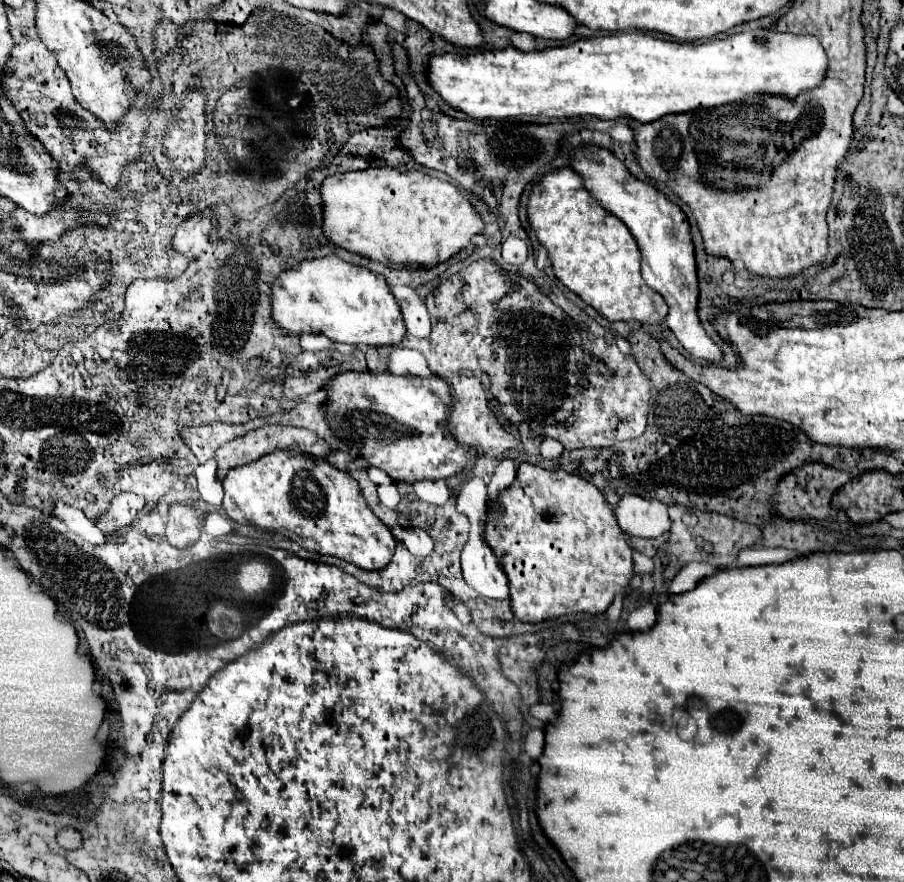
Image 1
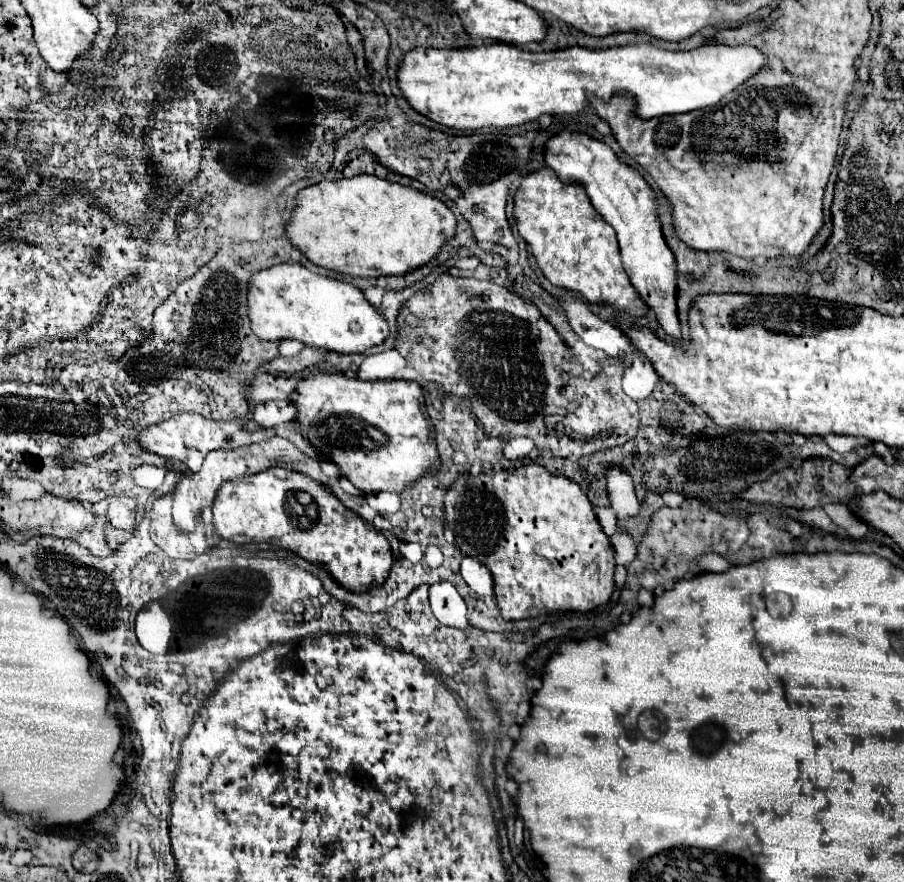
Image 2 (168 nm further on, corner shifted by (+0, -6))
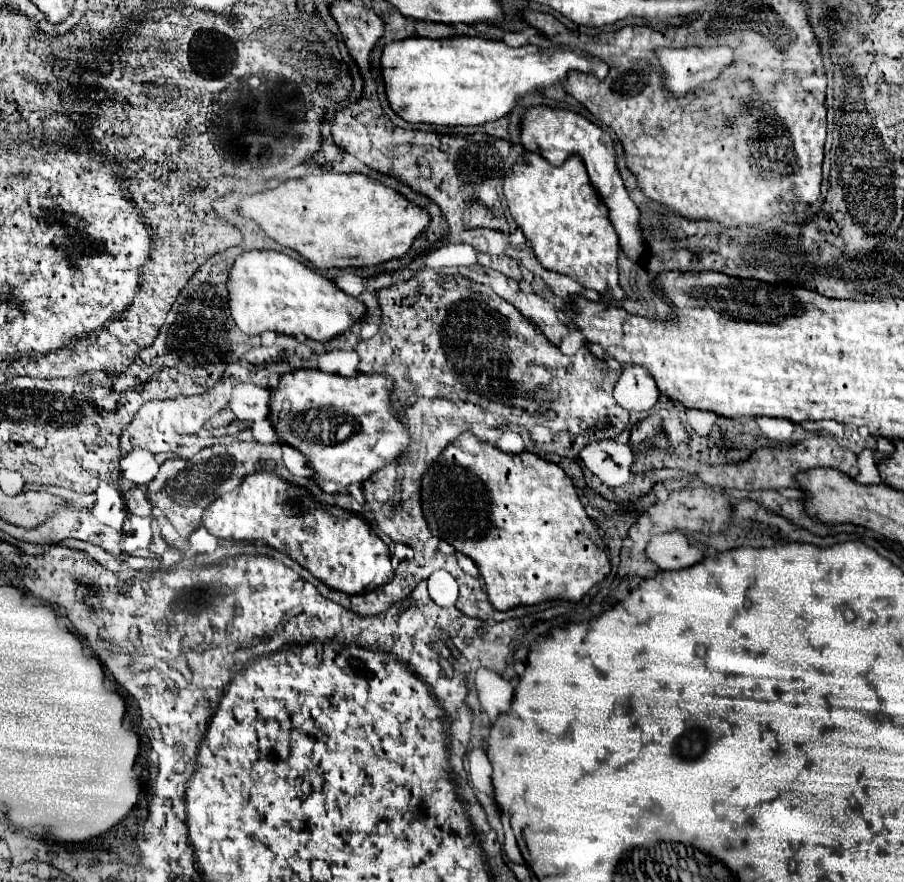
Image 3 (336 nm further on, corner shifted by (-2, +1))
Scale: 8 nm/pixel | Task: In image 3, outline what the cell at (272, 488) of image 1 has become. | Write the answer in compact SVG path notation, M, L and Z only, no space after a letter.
M260 470L246 476L238 488L206 508L202 522L216 538L234 540L240 532L240 542L264 540L308 568L326 586L348 594L362 594L394 576L388 546L362 516L334 506L322 510L322 504L306 488L290 484L276 472Z

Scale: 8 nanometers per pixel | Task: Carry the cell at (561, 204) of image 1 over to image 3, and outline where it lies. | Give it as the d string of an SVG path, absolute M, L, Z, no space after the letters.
M526 152L518 158L512 166L512 172L504 180L504 196L508 200L508 208L512 218L516 220L518 228L524 232L526 240L530 242L536 258L546 270L560 272L582 284L584 288L592 288L604 298L610 300L626 300L626 292L618 284L618 234L614 226L608 222L608 210L604 202L598 198L598 192L588 180L586 168L578 156L570 156L562 166L548 164L540 154Z

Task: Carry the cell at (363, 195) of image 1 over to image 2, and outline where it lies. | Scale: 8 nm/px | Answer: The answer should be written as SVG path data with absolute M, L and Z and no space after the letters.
M374 175L320 181L296 195L286 237L314 265L352 275L404 275L428 263L446 239L454 237L456 219L438 199Z

